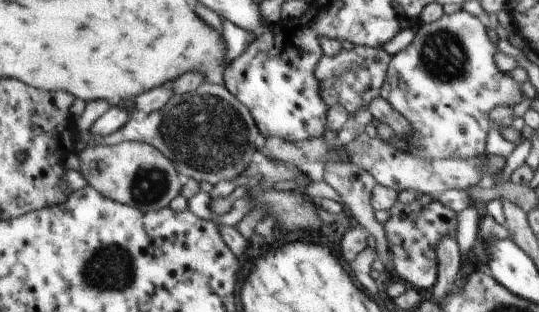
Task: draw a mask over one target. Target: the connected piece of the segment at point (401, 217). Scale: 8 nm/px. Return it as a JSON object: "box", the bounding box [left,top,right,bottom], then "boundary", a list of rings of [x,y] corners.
{"box":[383,194,457,289],"boundary":[[[425,194],[409,205],[398,202],[390,212],[390,218],[383,225],[392,253],[393,273],[410,287],[433,289],[439,272],[437,245],[447,235],[457,237],[457,213],[439,203],[435,196]]]}

